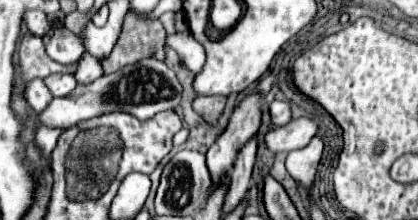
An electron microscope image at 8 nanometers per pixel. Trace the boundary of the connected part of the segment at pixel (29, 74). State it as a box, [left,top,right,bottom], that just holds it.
[18,35,76,91]

